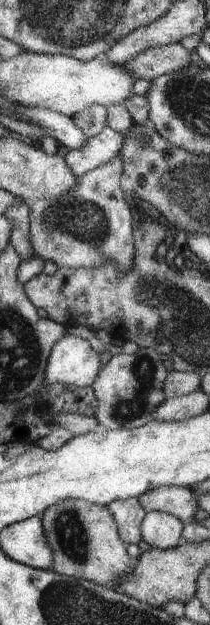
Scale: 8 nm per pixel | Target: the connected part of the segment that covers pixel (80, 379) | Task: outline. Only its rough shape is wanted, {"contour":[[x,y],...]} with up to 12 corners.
{"contour":[[67,333],[53,346],[49,384],[89,387],[101,371],[89,340]]}

